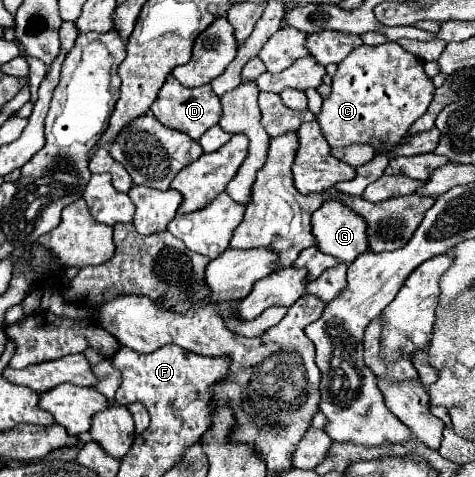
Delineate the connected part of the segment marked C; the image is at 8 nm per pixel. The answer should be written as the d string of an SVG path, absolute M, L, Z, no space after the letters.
M393 41L355 49L339 63L331 87L333 91L323 101L323 109L317 117L329 145L341 149L365 143L377 153L389 151L407 135L413 121L429 109L435 93L435 85L431 77L427 77L423 61Z

